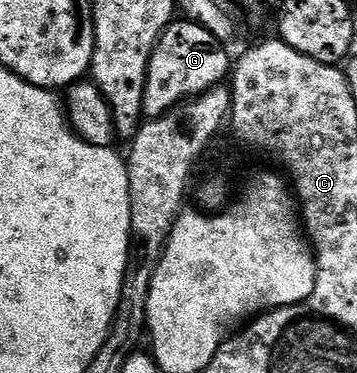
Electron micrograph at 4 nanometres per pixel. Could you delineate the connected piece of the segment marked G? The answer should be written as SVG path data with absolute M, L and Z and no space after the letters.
M186 19L172 21L159 36L157 47L149 59L143 100L144 118L165 115L176 105L224 84L232 72L233 57L223 49L226 49L224 42L218 41L205 27Z

